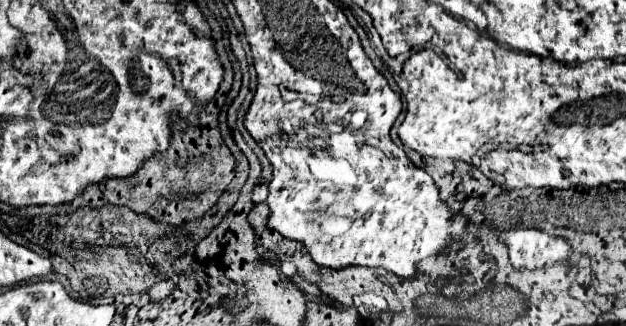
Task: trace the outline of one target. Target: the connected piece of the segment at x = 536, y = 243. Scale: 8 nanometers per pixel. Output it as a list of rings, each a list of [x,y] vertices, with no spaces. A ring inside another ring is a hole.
[[[494,229],[494,233],[498,233],[500,241],[508,247],[514,269],[544,269],[566,261],[572,249],[564,237],[552,237],[540,229]]]

